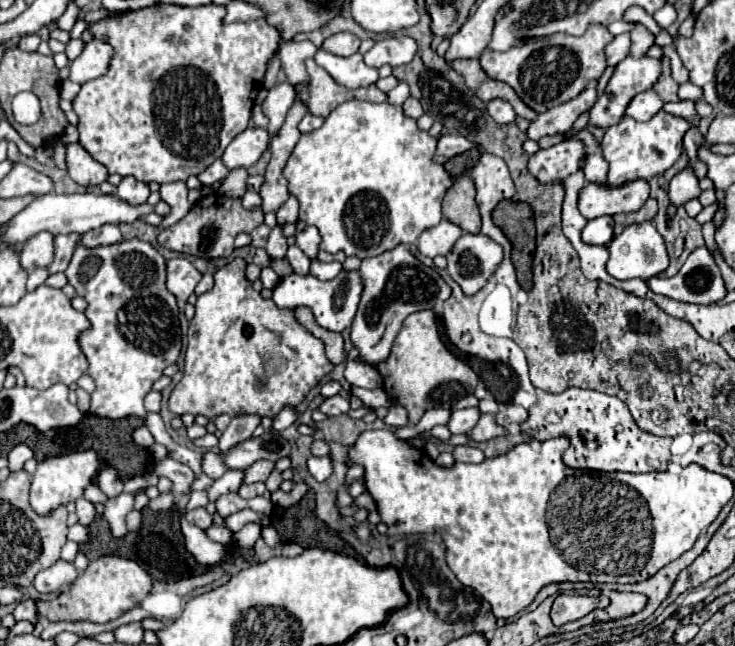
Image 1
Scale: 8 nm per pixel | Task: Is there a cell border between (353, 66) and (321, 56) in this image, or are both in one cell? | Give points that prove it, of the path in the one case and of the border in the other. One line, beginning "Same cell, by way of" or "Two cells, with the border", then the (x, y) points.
Same cell, by way of (337, 69)

